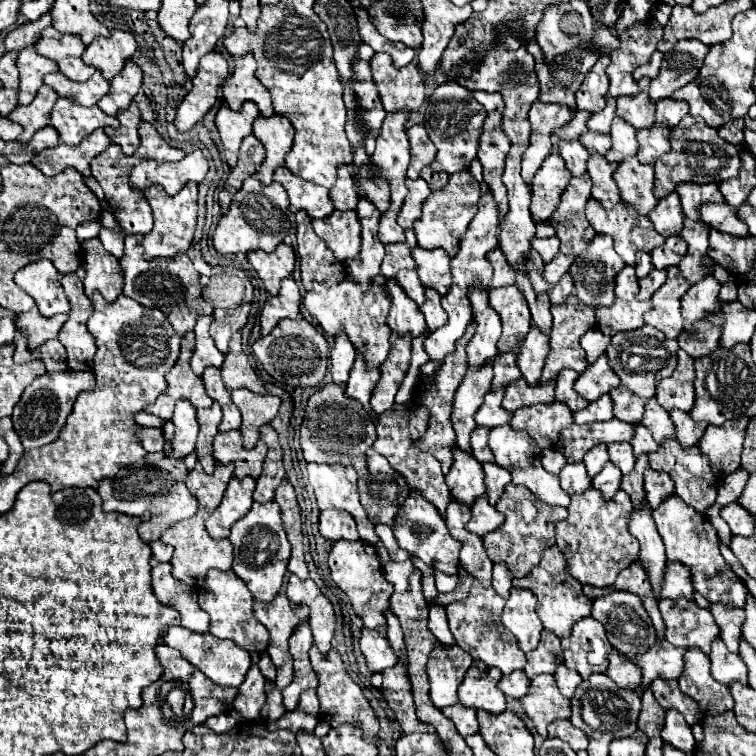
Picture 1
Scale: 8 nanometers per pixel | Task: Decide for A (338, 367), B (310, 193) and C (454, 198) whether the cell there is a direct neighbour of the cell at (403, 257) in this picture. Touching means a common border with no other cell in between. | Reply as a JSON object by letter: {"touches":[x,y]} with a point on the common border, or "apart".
{"A":"apart","B":"apart","C":{"touches":[415,236]}}

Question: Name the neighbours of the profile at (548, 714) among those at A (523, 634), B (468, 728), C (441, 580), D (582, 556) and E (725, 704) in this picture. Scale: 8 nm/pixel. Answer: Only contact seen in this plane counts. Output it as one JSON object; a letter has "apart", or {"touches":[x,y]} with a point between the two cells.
{"A":"apart","B":"apart","C":"apart","D":"apart","E":"apart"}

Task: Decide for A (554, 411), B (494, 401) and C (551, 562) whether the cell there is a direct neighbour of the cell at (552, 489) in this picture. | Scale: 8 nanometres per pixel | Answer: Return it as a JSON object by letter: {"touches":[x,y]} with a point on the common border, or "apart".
{"A":{"touches":[528,435]},"B":{"touches":[499,425]},"C":"apart"}

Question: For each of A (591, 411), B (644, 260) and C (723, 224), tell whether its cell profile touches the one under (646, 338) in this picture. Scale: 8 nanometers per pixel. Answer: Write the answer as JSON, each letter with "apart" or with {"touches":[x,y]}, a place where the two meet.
{"A":{"touches":[612,404]},"B":"apart","C":"apart"}

